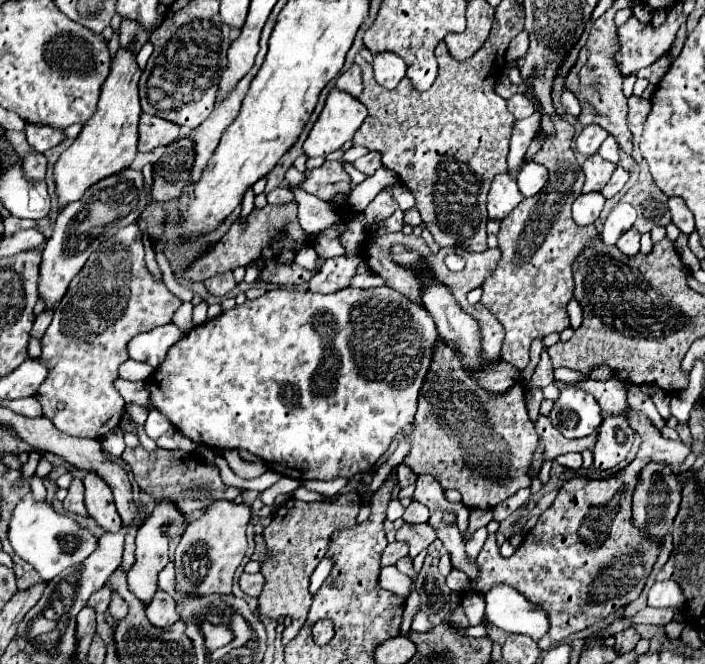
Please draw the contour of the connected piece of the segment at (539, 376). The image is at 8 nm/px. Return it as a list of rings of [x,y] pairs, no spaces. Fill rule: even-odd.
[[[543,349],[541,361],[539,361],[539,365],[537,365],[535,373],[533,373],[531,383],[533,383],[533,385],[539,385],[539,387],[547,387],[547,385],[551,385],[553,381],[555,381],[555,377],[553,377],[553,367],[551,367],[547,350]]]

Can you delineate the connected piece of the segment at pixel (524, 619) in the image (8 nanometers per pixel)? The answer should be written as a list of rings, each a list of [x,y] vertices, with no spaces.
[[[493,585],[485,595],[485,603],[487,623],[507,633],[523,633],[539,641],[549,631],[545,611],[529,605],[529,601],[509,585]]]

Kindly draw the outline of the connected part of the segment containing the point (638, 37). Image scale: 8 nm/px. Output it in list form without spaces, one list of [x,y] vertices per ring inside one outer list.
[[[675,1],[675,3],[667,9],[667,19],[665,19],[665,23],[661,23],[659,27],[653,27],[651,23],[649,23],[649,25],[643,25],[643,23],[639,23],[635,17],[631,17],[625,25],[619,25],[619,27],[617,27],[617,41],[619,41],[621,49],[619,49],[619,53],[615,55],[615,63],[617,63],[619,71],[621,71],[621,75],[623,75],[623,77],[635,75],[639,69],[649,67],[649,65],[653,65],[659,57],[663,57],[663,55],[669,51],[669,47],[671,47],[671,43],[673,43],[673,39],[675,39],[677,29],[679,29],[685,21],[687,21],[687,15],[683,13],[683,3],[681,3],[681,1]]]

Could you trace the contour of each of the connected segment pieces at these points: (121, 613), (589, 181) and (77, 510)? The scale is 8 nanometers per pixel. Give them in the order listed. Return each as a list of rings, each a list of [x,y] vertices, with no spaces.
[[[111,593],[111,603],[109,603],[109,613],[113,615],[113,619],[115,621],[121,621],[125,615],[127,615],[127,603],[123,601],[123,597],[121,595],[117,595],[117,593]]]
[[[591,155],[585,163],[583,163],[583,173],[585,173],[585,185],[583,185],[583,193],[591,193],[591,191],[599,191],[609,177],[613,175],[613,171],[617,169],[617,165],[605,161],[599,155]]]
[[[79,477],[73,479],[73,483],[71,483],[71,487],[69,487],[69,495],[67,495],[65,501],[63,501],[63,507],[65,507],[65,511],[69,511],[69,513],[87,517],[87,509],[85,509],[85,505],[83,505],[83,481],[81,481]]]

